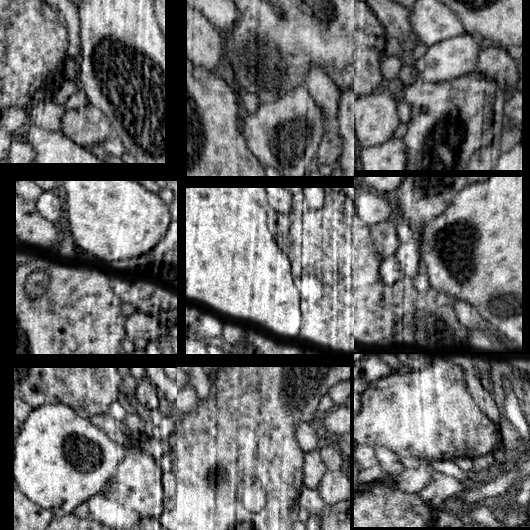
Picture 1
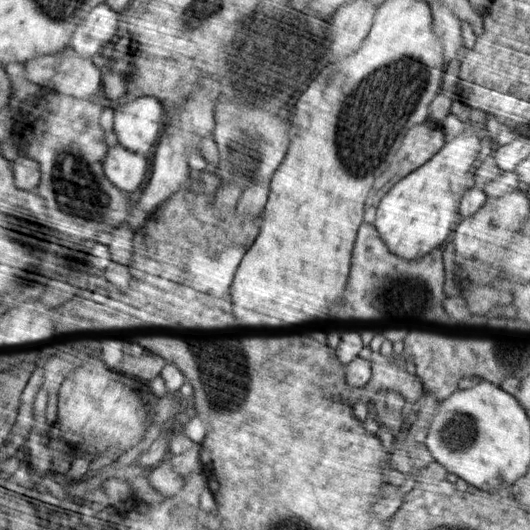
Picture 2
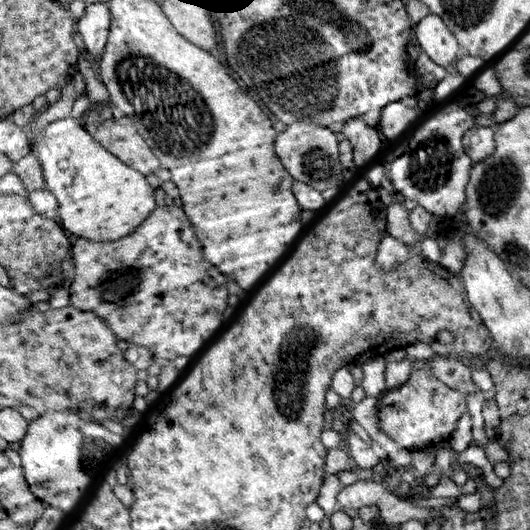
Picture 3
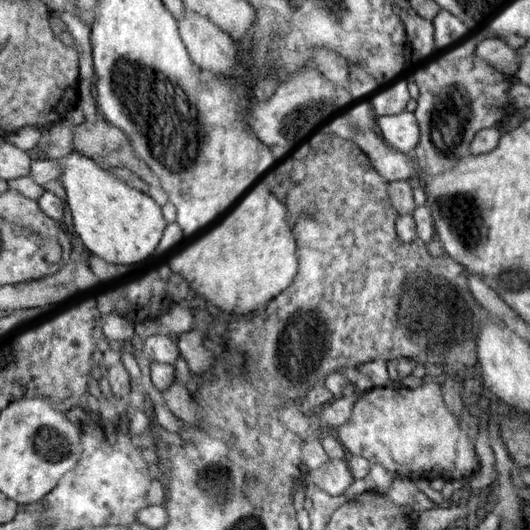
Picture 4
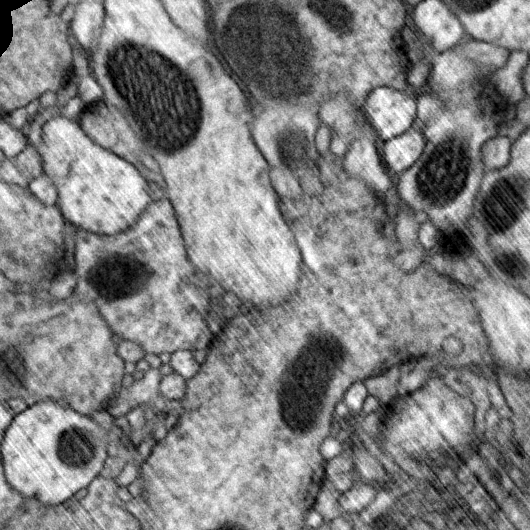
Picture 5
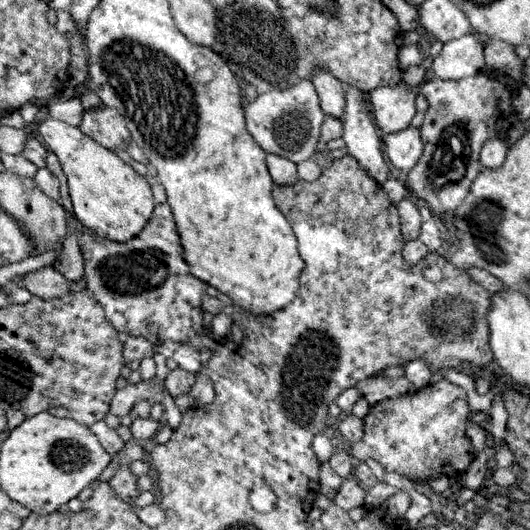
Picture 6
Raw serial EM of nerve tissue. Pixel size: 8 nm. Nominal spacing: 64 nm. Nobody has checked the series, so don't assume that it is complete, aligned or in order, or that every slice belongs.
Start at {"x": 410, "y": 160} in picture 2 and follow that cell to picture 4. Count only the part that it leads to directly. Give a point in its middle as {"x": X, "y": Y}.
{"x": 98, "y": 141}

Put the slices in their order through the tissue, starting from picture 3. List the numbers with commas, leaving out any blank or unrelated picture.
3, 5, 2, 6, 1, 4

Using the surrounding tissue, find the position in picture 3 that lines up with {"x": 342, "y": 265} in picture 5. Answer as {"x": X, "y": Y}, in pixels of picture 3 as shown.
{"x": 330, "y": 249}

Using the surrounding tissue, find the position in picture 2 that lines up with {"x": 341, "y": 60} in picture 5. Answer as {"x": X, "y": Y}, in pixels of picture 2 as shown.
{"x": 188, "y": 64}

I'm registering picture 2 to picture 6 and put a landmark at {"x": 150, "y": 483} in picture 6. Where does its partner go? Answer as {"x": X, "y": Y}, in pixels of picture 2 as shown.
{"x": 384, "y": 476}

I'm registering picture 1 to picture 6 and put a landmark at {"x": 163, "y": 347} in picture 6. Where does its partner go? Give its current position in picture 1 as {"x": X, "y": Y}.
{"x": 171, "y": 331}

